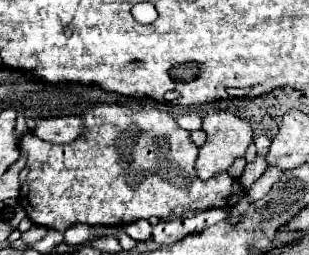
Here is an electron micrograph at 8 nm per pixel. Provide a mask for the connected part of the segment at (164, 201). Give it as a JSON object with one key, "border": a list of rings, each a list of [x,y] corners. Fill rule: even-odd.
{"border":[[[96,105],[94,109],[88,109],[86,115],[84,115],[84,135],[78,137],[76,141],[68,143],[68,145],[54,145],[54,143],[48,143],[48,141],[42,141],[38,139],[36,135],[32,133],[26,133],[22,139],[20,139],[20,151],[28,155],[28,167],[30,167],[30,173],[28,173],[28,179],[26,183],[22,183],[20,187],[20,203],[22,207],[28,211],[28,217],[36,223],[36,225],[42,225],[42,227],[48,227],[48,229],[56,229],[56,231],[66,231],[68,227],[72,225],[78,225],[78,223],[86,223],[86,225],[110,225],[110,227],[122,227],[122,225],[128,225],[136,219],[150,219],[150,217],[160,217],[160,219],[168,219],[172,215],[182,215],[186,211],[206,211],[206,209],[214,209],[214,207],[234,207],[238,203],[238,197],[240,195],[240,181],[238,179],[232,179],[226,171],[214,175],[212,179],[206,179],[202,181],[196,171],[194,171],[194,163],[196,163],[196,147],[190,143],[188,139],[188,131],[180,129],[178,123],[174,121],[172,113],[166,113],[166,111],[158,111],[158,109],[140,109],[136,113],[134,107],[122,107],[122,105]]]}

